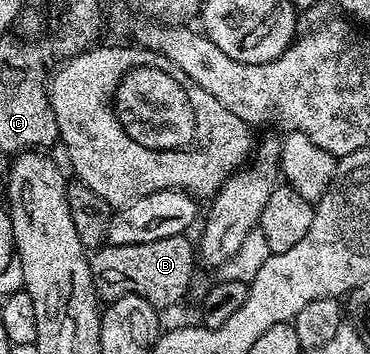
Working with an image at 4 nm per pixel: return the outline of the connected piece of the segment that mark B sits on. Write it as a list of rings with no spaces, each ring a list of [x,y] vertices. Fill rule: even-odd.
[[[181,234],[164,237],[151,243],[103,245],[97,248],[89,256],[89,261],[92,281],[99,300],[113,301],[125,295],[139,295],[159,309],[165,309],[178,302],[190,285],[190,278],[194,275],[194,259],[196,261],[195,244],[193,242],[190,244],[186,239],[187,236]]]

